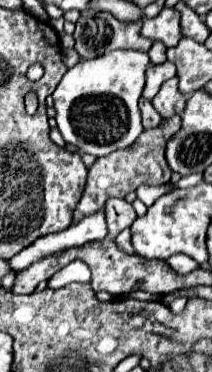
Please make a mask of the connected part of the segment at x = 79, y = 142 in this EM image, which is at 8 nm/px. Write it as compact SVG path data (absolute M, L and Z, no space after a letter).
M126 49L110 51L88 61L82 59L72 69L68 69L52 93L56 123L64 141L78 147L80 153L90 153L94 157L108 155L134 143L144 131L138 99L144 89L144 71L148 63L150 59L144 51Z

